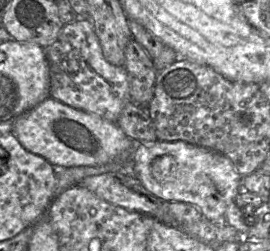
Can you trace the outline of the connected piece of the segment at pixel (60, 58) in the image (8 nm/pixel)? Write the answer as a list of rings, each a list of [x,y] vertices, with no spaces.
[[[79,17],[72,23],[64,24],[56,40],[44,48],[49,66],[50,97],[72,108],[97,115],[117,123],[124,106],[131,101],[126,68],[110,64],[103,55],[94,26],[89,18]]]

